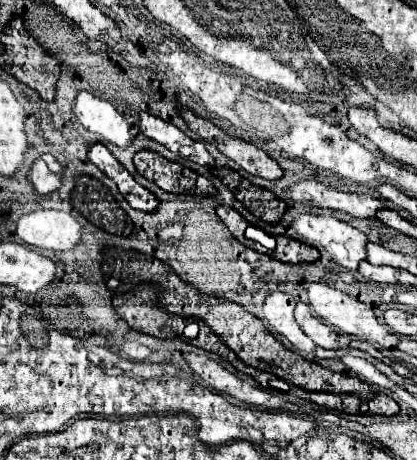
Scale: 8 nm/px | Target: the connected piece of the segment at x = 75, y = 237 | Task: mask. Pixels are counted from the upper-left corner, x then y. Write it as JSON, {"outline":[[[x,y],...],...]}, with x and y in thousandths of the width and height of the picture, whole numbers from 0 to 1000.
{"outline":[[[91,454],[43,476],[38,511],[77,537],[158,546],[192,524],[192,489],[168,463]]]}

